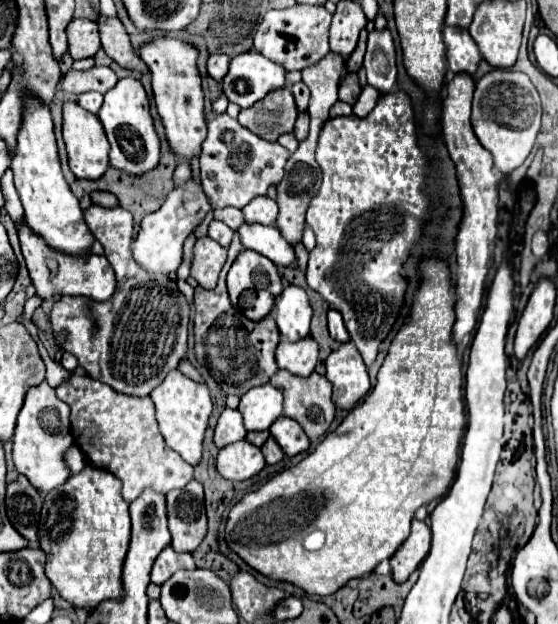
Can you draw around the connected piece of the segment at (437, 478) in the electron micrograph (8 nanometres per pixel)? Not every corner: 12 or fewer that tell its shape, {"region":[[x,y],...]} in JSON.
{"region":[[453,275],[375,389],[245,495],[225,539],[331,595],[445,495],[467,421]]}

